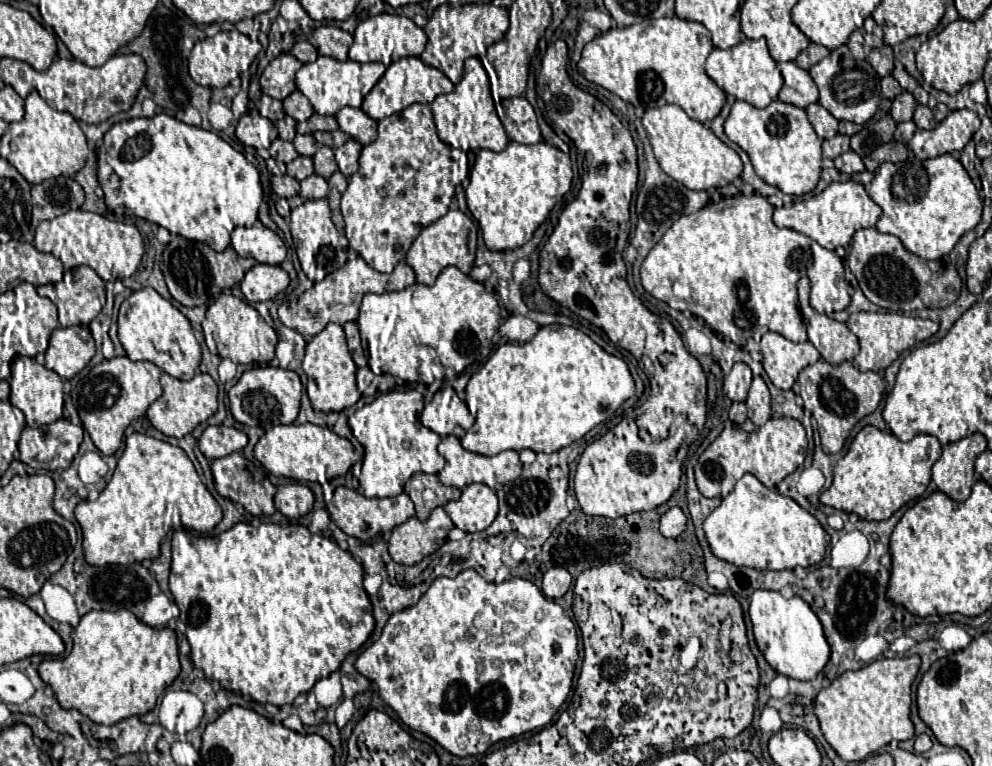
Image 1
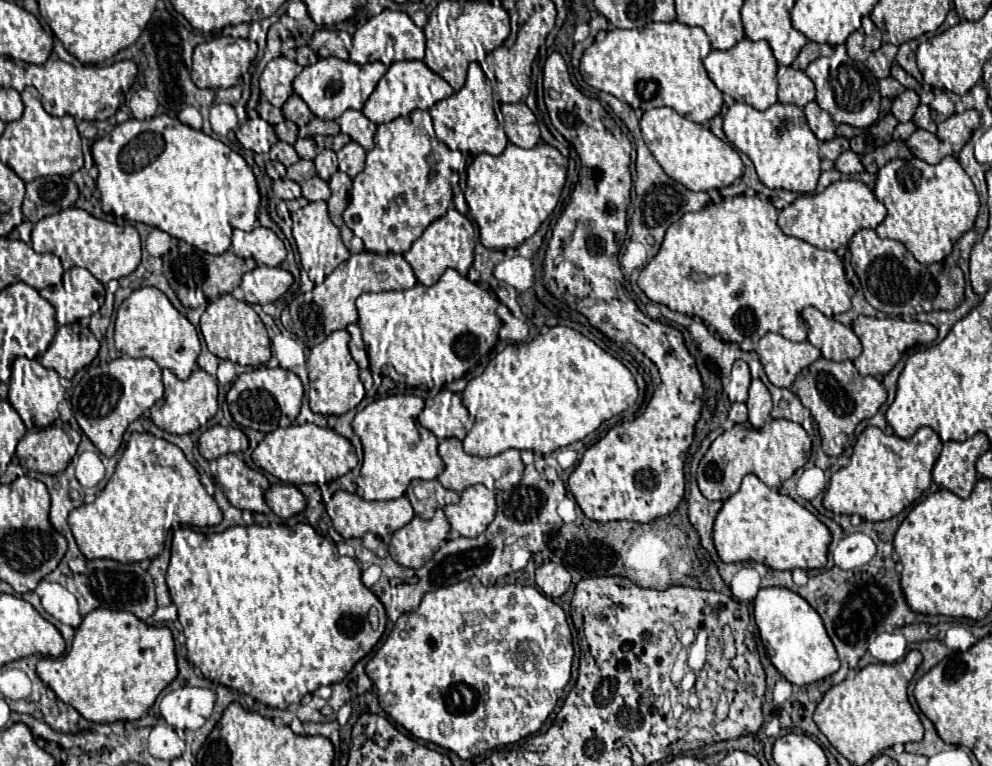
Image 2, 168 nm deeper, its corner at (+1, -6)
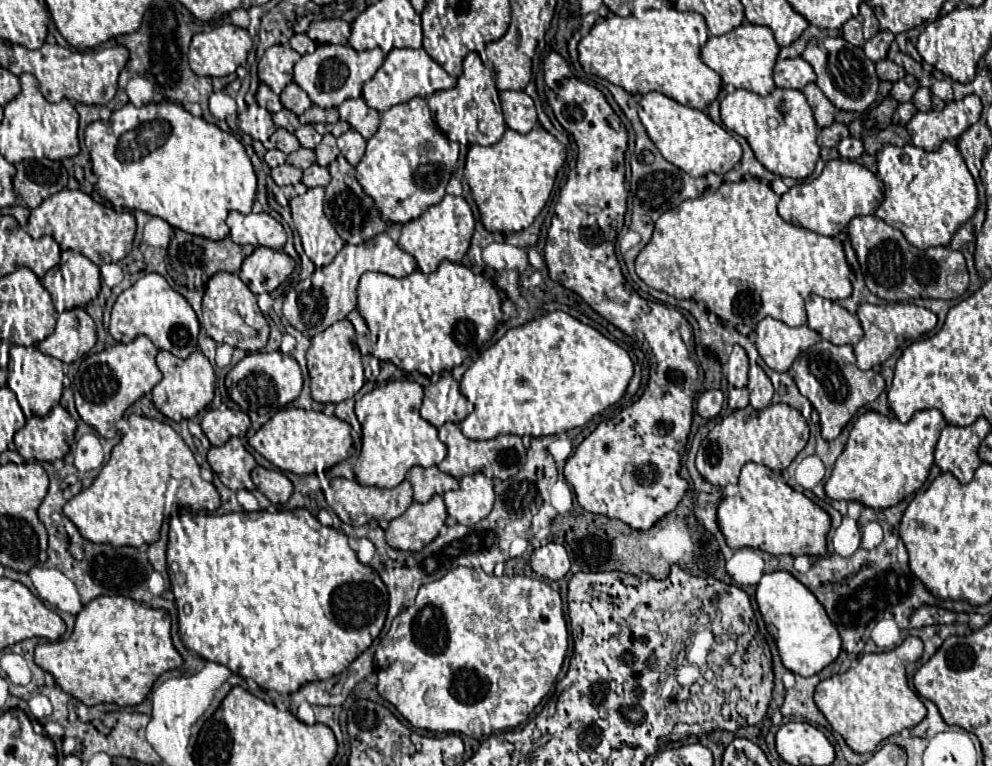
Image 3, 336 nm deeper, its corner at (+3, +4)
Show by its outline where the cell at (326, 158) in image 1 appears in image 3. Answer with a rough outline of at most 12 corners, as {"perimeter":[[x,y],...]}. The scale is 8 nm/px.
{"perimeter":[[323,135],[315,147],[317,163],[327,167],[339,155],[335,137]]}

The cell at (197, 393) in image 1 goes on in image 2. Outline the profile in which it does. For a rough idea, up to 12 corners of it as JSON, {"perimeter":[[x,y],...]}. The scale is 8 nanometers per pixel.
{"perimeter":[[163,369],[153,423],[173,435],[217,413],[217,383],[203,369],[179,381]]}

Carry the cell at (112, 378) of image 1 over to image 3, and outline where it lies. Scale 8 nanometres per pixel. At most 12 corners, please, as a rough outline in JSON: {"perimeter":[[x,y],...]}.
{"perimeter":[[141,335],[81,361],[81,419],[117,435],[125,409],[161,381]]}

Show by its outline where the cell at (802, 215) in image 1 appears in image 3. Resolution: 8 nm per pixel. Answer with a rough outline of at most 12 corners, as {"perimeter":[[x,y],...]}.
{"perimeter":[[849,159],[827,161],[797,183],[779,215],[839,235],[857,215],[875,215],[881,181]]}

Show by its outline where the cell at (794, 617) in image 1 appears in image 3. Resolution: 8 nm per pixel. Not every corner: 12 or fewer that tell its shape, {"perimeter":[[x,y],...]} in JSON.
{"perimeter":[[765,573],[757,607],[783,665],[811,677],[841,637],[791,573]]}

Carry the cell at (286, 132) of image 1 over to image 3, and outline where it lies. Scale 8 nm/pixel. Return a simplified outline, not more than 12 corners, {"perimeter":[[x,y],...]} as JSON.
{"perimeter":[[289,109],[273,114],[276,127],[289,133],[299,129],[299,119]]}

